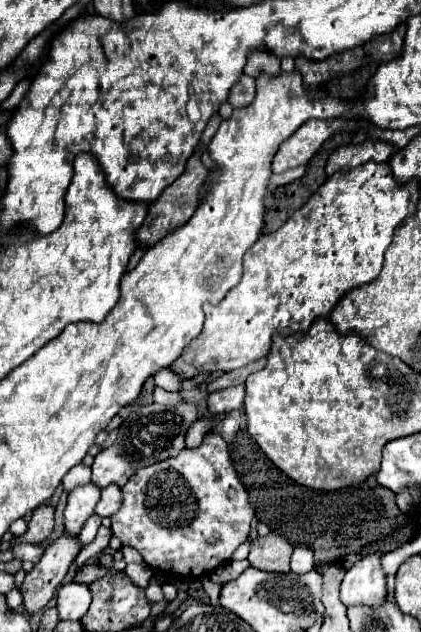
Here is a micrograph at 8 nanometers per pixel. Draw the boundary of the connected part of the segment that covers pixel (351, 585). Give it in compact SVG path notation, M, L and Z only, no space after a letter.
M380 554L364 556L362 562L346 570L340 586L340 600L346 608L380 608L386 600L386 576L380 568Z

